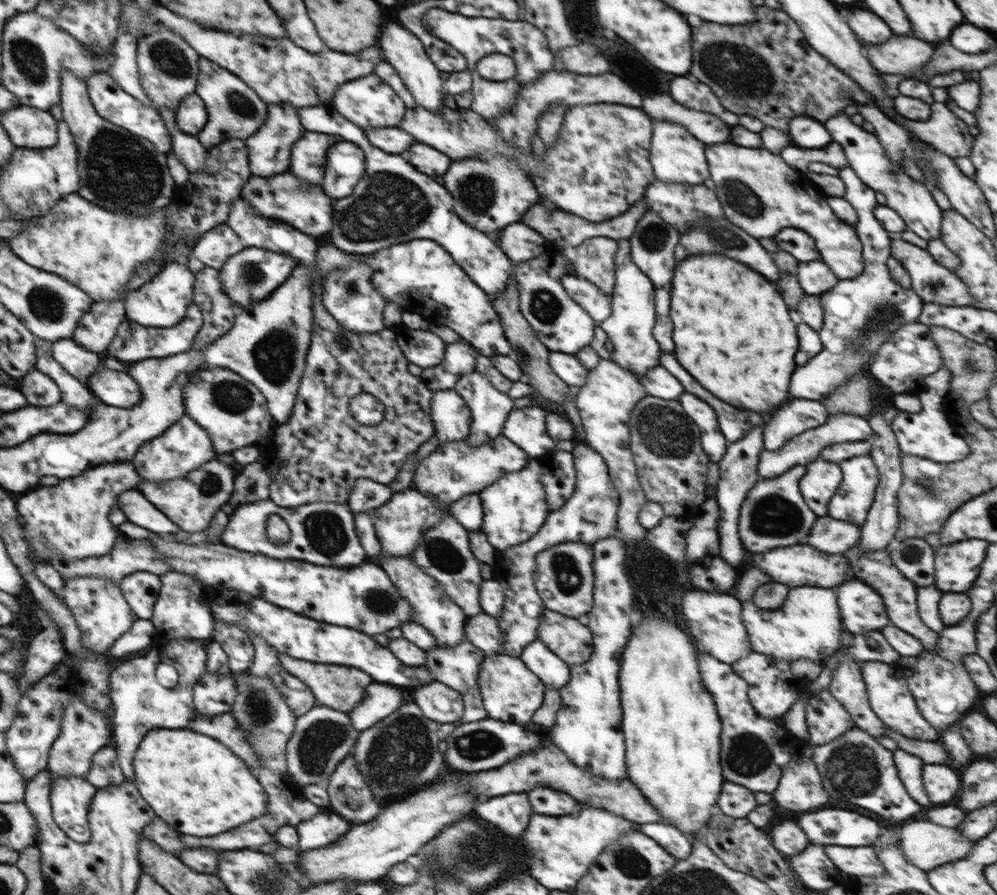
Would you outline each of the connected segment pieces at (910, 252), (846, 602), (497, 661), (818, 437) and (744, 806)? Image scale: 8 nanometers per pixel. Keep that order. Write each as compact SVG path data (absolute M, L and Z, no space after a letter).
M898 237L891 240L891 257L899 260L911 276L911 288L920 296L924 303L941 304L944 306L971 306L973 296L968 287L953 271L938 264L924 246L912 245Z
M850 578L850 580L838 586L835 591L843 628L848 629L852 636L869 630L880 631L885 626L891 624L885 604L883 603L883 598L878 594L877 590L874 590L874 588L870 587L863 580Z
M500 653L485 655L481 662L478 684L487 718L514 724L532 721L534 713L543 703L546 689L538 675L528 670L520 657Z
M834 414L829 416L822 426L805 430L804 433L794 436L792 440L786 442L786 445L780 447L776 452L764 450L760 454L760 462L758 462L758 476L760 479L772 478L784 474L797 465L807 466L810 462L816 461L820 456L819 452L822 452L828 446L870 440L872 434L873 430L867 418L856 418L851 414Z
M724 781L717 806L732 818L747 817L758 806L754 799L754 792L741 784Z

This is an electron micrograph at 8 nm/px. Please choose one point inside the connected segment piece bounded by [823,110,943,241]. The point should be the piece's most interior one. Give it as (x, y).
(909, 198)

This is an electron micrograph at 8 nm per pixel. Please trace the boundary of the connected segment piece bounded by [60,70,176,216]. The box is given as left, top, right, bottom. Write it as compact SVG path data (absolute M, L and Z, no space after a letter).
M69 70L60 77L60 98L63 122L77 146L78 171L82 177L78 194L92 204L104 204L110 212L124 216L150 216L152 210L165 208L176 191L176 184L166 165L166 153L158 152L146 138L116 126L101 117L86 92L86 84Z

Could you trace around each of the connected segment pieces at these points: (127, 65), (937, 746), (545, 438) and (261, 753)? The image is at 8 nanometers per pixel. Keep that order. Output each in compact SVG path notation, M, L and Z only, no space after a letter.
M124 32L116 38L114 55L108 74L124 89L124 92L134 96L144 104L153 106L144 86L140 83L138 63L138 38L136 34Z
M890 727L885 728L885 736L892 738L892 740L896 742L898 749L905 750L918 758L921 758L924 764L946 765L949 762L948 753L938 741L923 741L906 738L906 736L892 730Z
M533 406L512 409L507 416L506 423L502 429L502 435L508 438L514 445L522 448L528 457L538 458L541 455L547 454L548 452L556 448L557 442L554 441L546 430L546 415L547 411L541 407Z
M249 670L232 673L237 684L237 695L231 712L236 717L238 724L249 732L249 743L253 746L261 767L259 768L260 784L264 786L268 794L268 814L264 814L258 820L248 822L246 830L228 830L214 838L196 838L196 836L184 836L180 834L180 840L186 848L214 848L214 850L236 850L236 848L252 848L262 846L266 842L274 842L274 834L280 826L296 826L304 820L310 820L320 810L326 810L310 802L305 794L299 791L298 786L288 779L286 760L286 743L294 732L297 716L294 711L284 702L280 691L273 685L271 680L260 678Z

